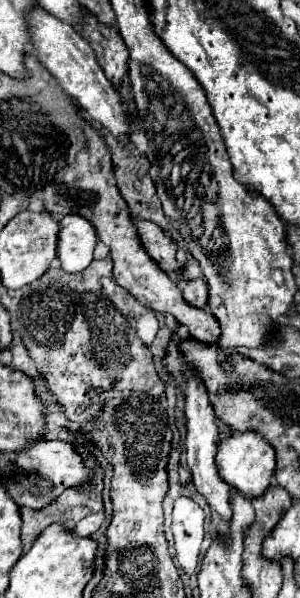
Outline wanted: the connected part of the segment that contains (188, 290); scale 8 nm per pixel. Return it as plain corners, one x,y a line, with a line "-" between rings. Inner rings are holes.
196,278
196,280
188,280
184,284
184,290
182,290
186,302
190,302
192,306
196,308
206,308
206,302
208,302
208,288
206,288
206,282
202,278

